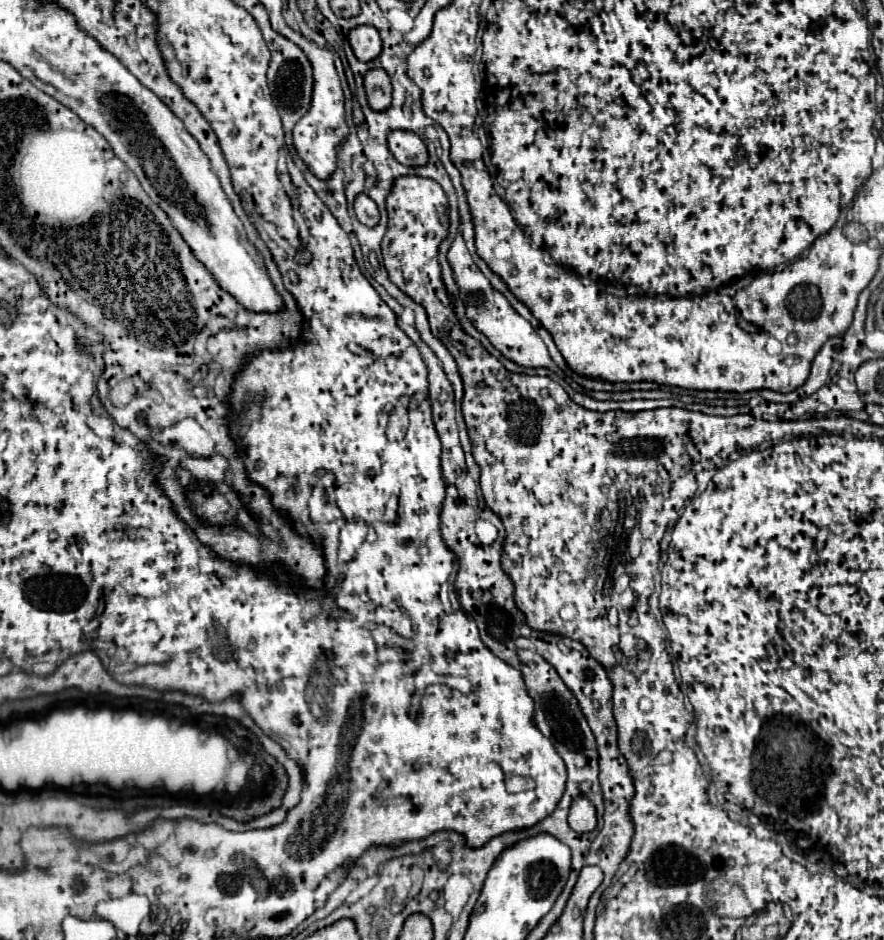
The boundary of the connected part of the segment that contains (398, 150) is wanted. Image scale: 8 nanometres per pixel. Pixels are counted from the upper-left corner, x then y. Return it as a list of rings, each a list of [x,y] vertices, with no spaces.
[[[402,129],[392,131],[388,135],[388,149],[398,163],[408,167],[418,167],[428,161],[428,151],[424,141],[412,131],[402,131]]]

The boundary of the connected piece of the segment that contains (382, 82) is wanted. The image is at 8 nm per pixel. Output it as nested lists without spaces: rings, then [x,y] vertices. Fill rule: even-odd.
[[[370,69],[364,75],[364,87],[366,87],[368,103],[374,111],[382,111],[382,109],[390,107],[392,85],[390,85],[390,77],[384,69]]]

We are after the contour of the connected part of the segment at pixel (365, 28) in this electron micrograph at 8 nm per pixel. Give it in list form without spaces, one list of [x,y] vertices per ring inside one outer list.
[[[358,25],[358,27],[350,29],[348,41],[352,45],[354,55],[360,61],[372,61],[382,51],[382,41],[380,41],[378,29],[374,29],[372,25]]]

